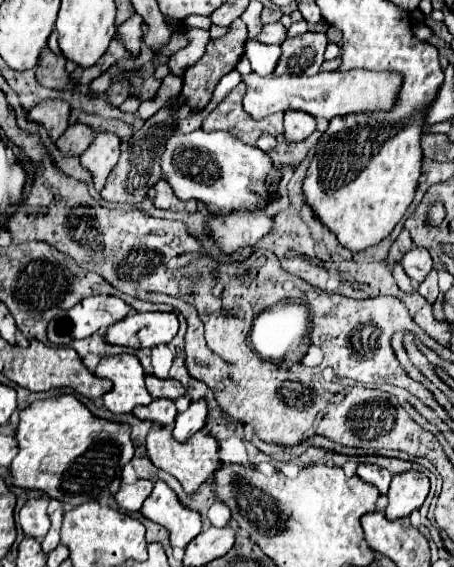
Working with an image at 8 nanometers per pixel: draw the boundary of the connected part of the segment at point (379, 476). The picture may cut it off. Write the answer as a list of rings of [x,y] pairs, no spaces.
[[[359,464],[357,474],[359,474],[361,480],[377,486],[381,494],[387,494],[389,484],[391,484],[391,478],[393,478],[385,468],[381,468],[381,466],[371,466],[371,464]]]

